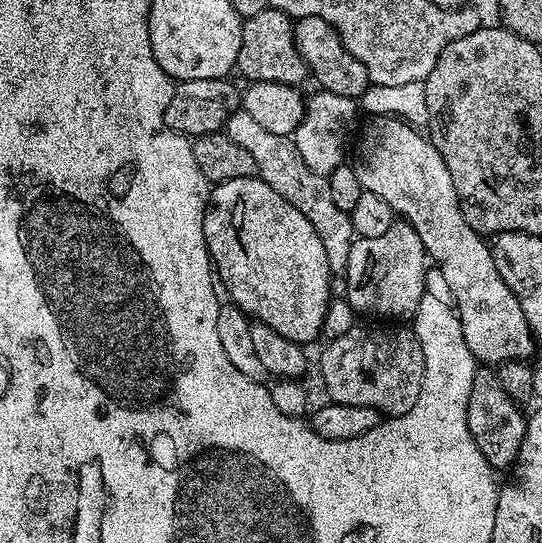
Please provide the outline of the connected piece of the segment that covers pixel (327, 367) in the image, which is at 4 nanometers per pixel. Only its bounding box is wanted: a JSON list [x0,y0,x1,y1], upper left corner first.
[321,325,424,417]

